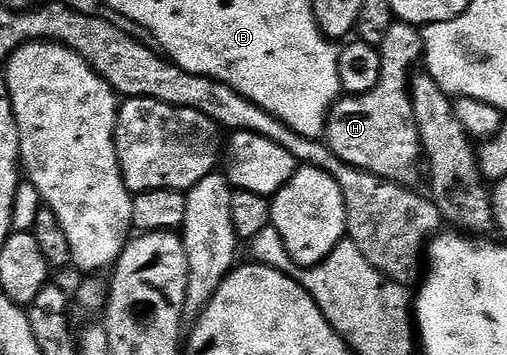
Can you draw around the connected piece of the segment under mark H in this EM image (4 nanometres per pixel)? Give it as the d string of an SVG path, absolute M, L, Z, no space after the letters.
M394 22L379 51L381 73L375 90L362 96L342 95L327 113L323 140L343 162L381 180L413 186L423 176L423 149L411 110L409 81L423 56L421 33L412 24Z

